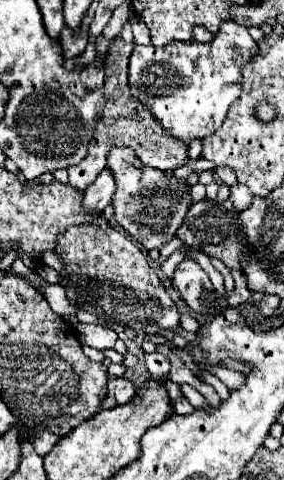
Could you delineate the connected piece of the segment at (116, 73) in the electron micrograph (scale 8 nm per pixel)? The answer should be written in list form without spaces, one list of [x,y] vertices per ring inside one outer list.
[[[119,36],[109,46],[109,56],[107,56],[107,66],[105,66],[105,92],[113,92],[113,94],[107,94],[107,102],[105,102],[105,108],[103,108],[101,118],[97,122],[97,130],[93,134],[87,158],[83,158],[83,162],[79,162],[77,166],[67,168],[69,184],[75,190],[85,190],[91,182],[95,182],[97,174],[107,164],[107,152],[113,146],[133,148],[135,154],[139,156],[139,160],[145,166],[151,166],[151,168],[157,168],[157,170],[163,170],[163,172],[175,170],[179,164],[183,164],[187,160],[187,146],[181,140],[167,138],[167,134],[159,126],[159,122],[147,112],[147,106],[141,106],[141,104],[137,106],[137,102],[129,94],[127,62],[129,62],[129,56],[133,52],[133,46],[135,44],[123,42]]]

